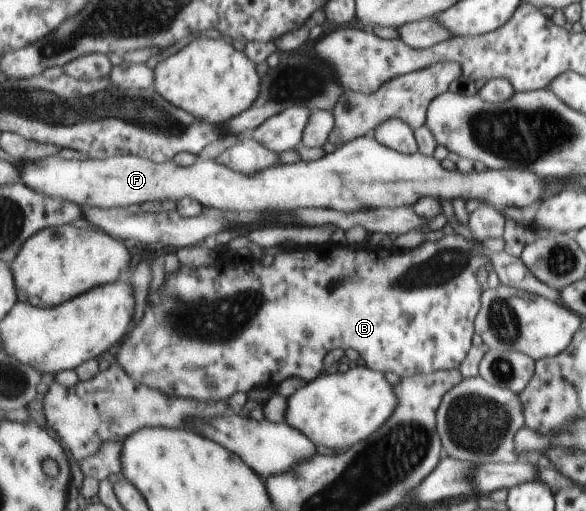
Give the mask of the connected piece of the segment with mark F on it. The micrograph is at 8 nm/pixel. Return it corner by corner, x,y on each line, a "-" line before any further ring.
370,134
352,139
344,143
341,147
323,155
321,159
296,162
293,164
281,164
279,167
269,167
263,171
257,171
255,175
243,175
241,172
233,171
232,168
225,167
225,164
217,163
216,160
202,161
196,159
189,167
177,166
173,160
163,162
153,162
140,156
131,154
117,154
116,156
106,156
105,158
84,159
63,159
58,155
47,156
37,161
23,161
17,165
21,183
32,187
33,191
41,192
41,195
50,198
68,199
71,203
78,203
85,207
98,207
109,209
114,207
127,207
133,203
140,205
144,201
179,201
184,197
189,197
193,201
198,201
203,207
215,208
220,211
237,211
245,215
255,215
255,221
263,221
263,211
295,211
297,207
323,207
323,209
335,209
343,213
353,213
353,211
373,210
376,208
388,207
412,207
420,199
433,197
437,201
444,199
453,201
461,199
463,201
476,200
485,203
497,213
502,214
505,207
529,207
531,203
539,200
545,193
545,187
553,183
556,179
569,179
570,175
561,177
540,177
533,171
527,169
489,169
478,172
474,170
471,175
463,175
457,170
446,170
442,168
439,161
432,156
424,156
419,152
411,155
401,154
393,151
392,148
385,147
384,144
377,143
377,140

